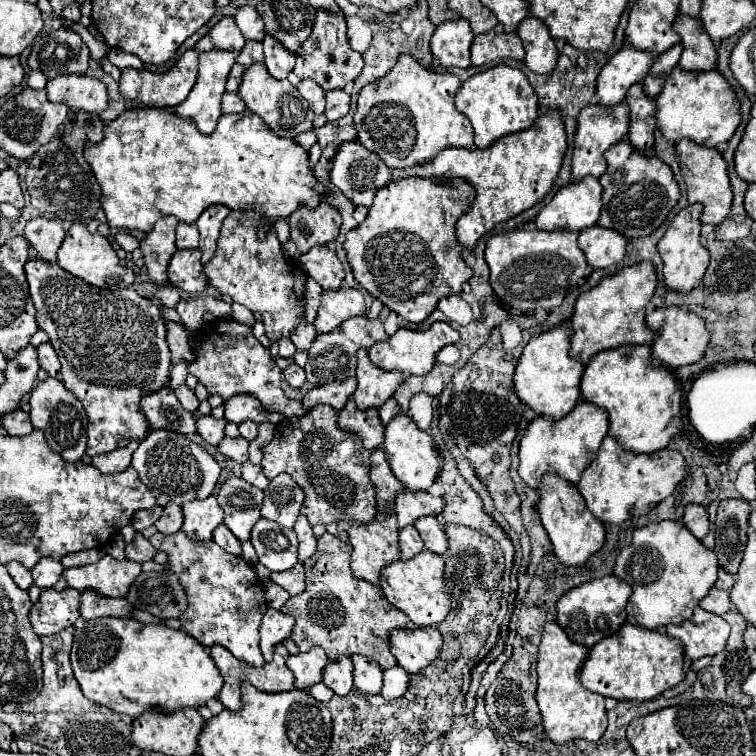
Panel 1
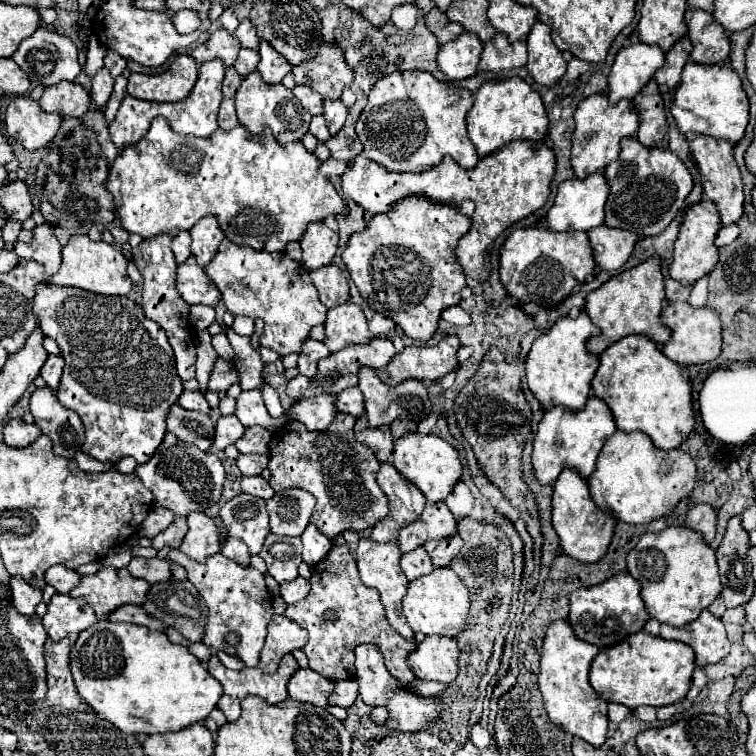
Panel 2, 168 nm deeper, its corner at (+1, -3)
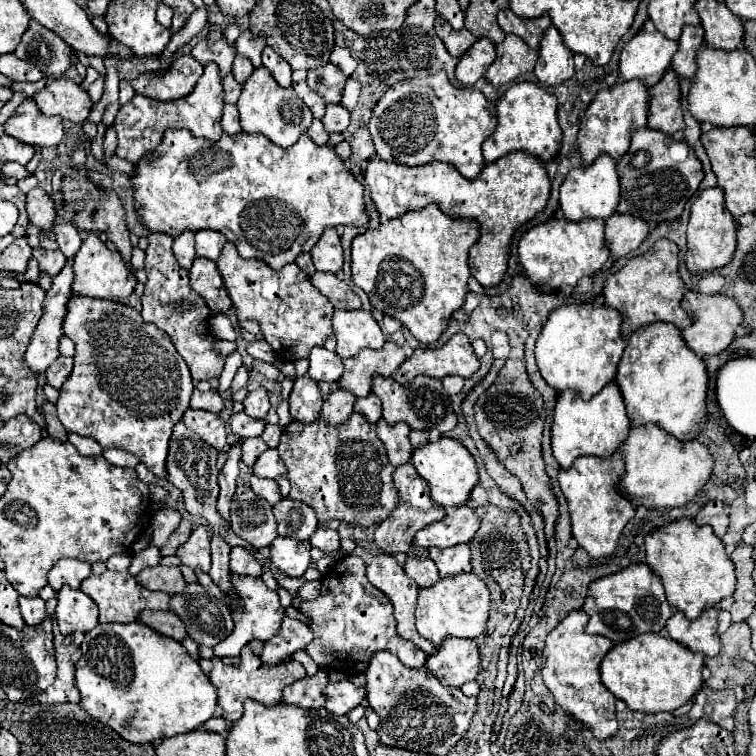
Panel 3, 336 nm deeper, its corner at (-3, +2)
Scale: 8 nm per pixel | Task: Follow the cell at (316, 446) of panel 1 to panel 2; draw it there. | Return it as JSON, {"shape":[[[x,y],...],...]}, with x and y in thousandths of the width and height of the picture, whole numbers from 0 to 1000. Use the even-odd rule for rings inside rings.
{"shape":[[[447,548],[431,571],[410,571],[394,556],[381,556],[357,582],[357,643],[365,651],[399,646],[418,659],[418,672],[410,690],[426,706],[442,712],[458,701],[484,701],[497,696],[513,680],[513,661],[497,638],[503,611],[495,598],[468,579],[471,553]]]}

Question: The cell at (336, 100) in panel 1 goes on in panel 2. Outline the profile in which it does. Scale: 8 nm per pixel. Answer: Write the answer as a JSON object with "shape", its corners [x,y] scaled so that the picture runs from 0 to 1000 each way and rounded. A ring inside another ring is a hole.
{"shape":[[[431,132],[429,135],[429,156],[431,156],[434,172],[439,180],[447,177],[447,172],[455,167],[458,151],[460,151],[460,146],[455,143],[455,138],[450,132]]]}

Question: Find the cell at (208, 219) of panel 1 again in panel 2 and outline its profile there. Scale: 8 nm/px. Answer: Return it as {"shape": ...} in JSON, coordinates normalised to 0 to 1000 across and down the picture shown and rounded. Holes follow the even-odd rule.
{"shape":[[[278,286],[267,288],[250,308],[254,312],[254,339],[270,354],[283,341],[288,323],[296,317],[296,310],[288,302],[286,288],[278,288]]]}

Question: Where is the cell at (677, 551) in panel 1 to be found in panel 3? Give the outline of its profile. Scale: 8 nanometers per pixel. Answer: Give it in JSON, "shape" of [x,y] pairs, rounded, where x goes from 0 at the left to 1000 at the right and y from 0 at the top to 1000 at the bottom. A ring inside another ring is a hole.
{"shape":[[[899,687],[857,705],[852,745],[873,763],[884,798],[910,819],[923,819],[934,803],[944,803],[952,792],[971,784],[971,745],[960,734],[955,716],[939,702],[939,697],[926,697],[913,687]]]}

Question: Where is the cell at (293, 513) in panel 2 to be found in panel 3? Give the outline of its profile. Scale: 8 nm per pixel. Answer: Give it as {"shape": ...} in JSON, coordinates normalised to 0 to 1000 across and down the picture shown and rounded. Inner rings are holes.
{"shape":[[[384,657],[370,660],[362,668],[362,684],[368,692],[368,708],[389,710],[394,716],[405,716],[421,697],[418,676],[402,663],[392,663]]]}

